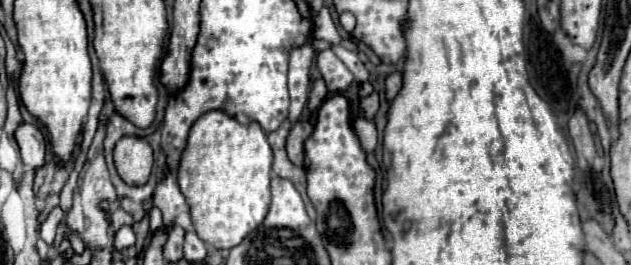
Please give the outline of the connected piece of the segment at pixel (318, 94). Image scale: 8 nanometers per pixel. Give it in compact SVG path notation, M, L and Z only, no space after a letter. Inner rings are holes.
M319 77L319 79L315 79L313 85L311 85L311 93L309 93L309 103L307 103L307 107L309 107L311 111L315 111L315 109L325 101L325 97L327 97L327 87L325 87L325 81Z

